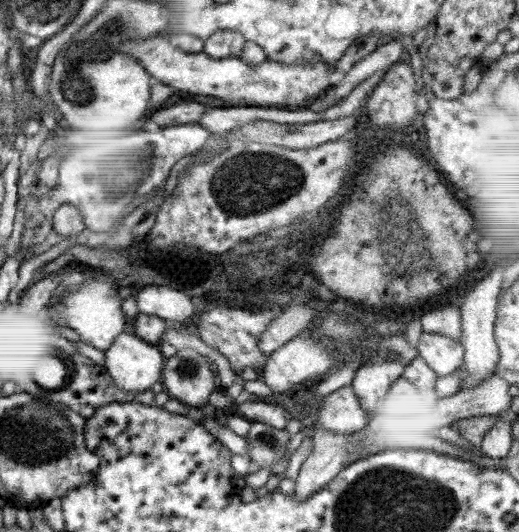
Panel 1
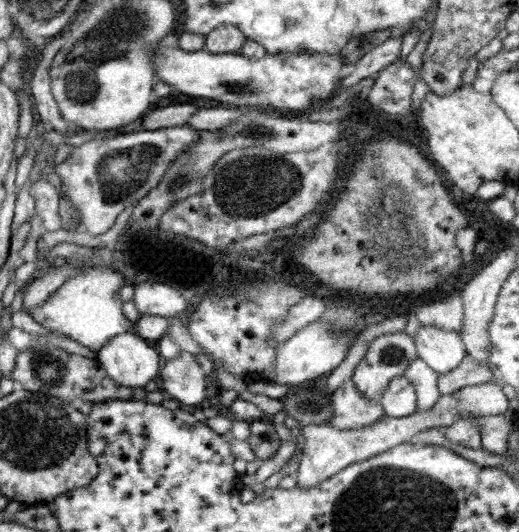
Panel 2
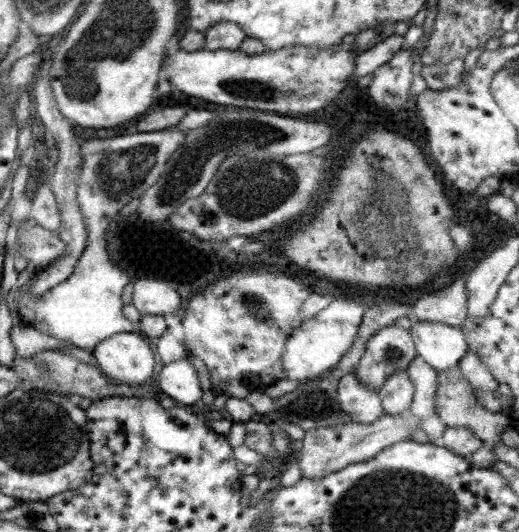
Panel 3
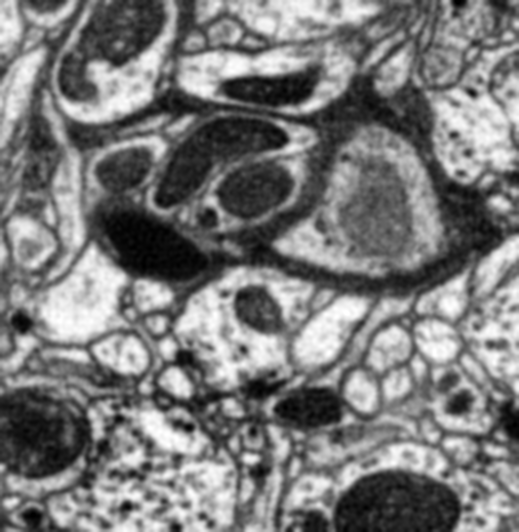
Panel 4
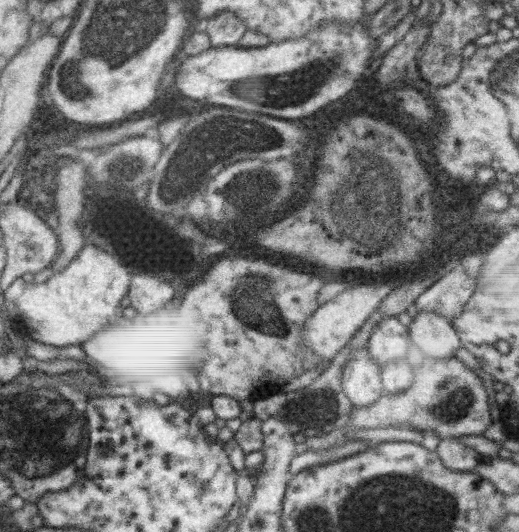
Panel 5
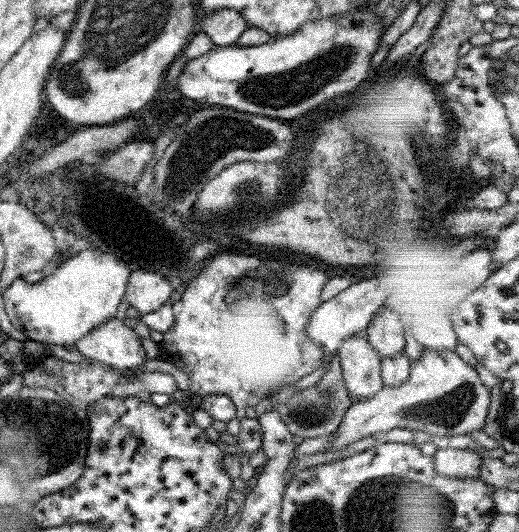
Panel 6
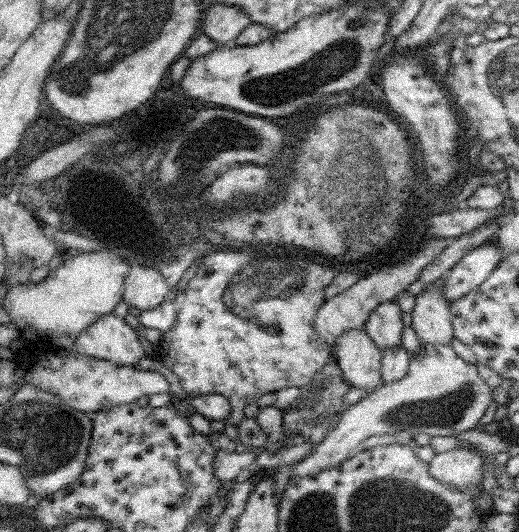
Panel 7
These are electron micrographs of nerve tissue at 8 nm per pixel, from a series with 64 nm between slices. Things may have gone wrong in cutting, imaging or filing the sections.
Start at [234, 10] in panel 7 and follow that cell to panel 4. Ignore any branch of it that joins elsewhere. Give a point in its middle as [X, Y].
[225, 32]

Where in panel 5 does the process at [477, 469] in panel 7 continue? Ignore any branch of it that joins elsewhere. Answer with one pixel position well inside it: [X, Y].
[456, 457]

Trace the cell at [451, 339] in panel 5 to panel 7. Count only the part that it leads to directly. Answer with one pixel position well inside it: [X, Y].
[430, 318]

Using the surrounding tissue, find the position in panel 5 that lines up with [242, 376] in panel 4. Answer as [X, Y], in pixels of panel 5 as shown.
[242, 376]

